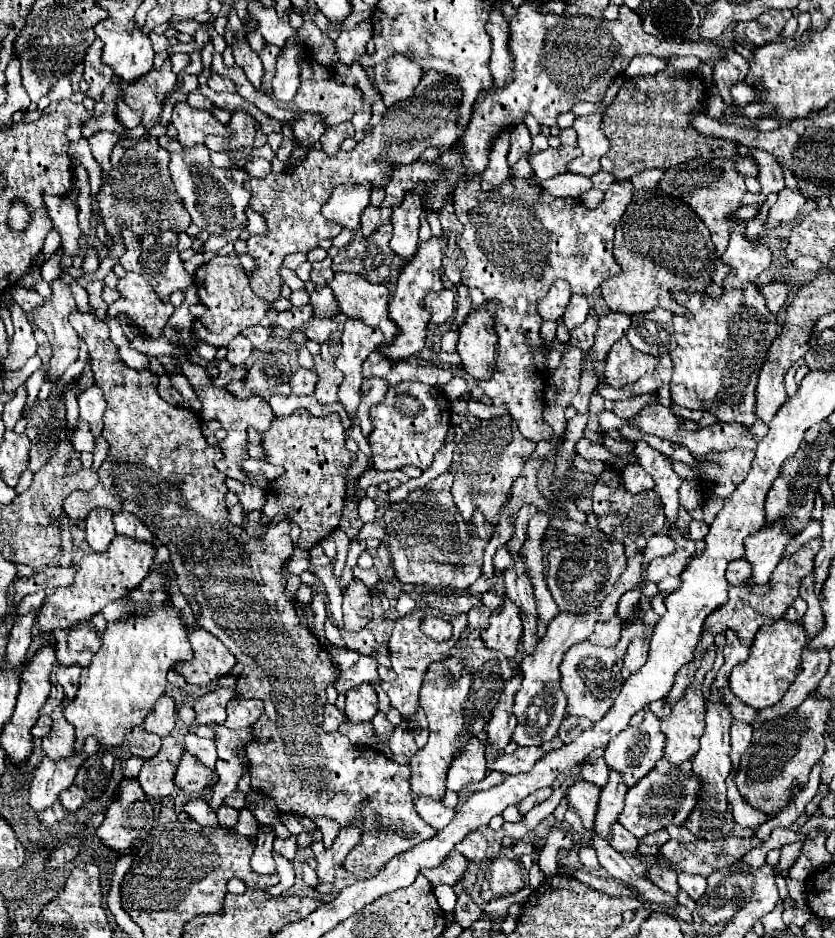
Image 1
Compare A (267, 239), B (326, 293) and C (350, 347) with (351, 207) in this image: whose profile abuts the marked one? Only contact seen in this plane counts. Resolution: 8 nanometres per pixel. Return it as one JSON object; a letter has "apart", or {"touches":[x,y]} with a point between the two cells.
{"A":{"touches":[331,193]},"B":"apart","C":"apart"}

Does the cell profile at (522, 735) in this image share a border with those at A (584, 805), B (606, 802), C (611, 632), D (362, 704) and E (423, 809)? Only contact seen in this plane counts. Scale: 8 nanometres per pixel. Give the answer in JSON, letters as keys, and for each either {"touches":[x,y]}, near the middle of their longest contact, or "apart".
{"A":"apart","B":"apart","C":{"touches":[593,630]},"D":"apart","E":"apart"}

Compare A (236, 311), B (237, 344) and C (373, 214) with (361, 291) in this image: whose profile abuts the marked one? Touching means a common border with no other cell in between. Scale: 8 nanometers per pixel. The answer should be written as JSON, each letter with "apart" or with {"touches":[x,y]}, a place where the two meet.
{"A":"apart","B":"apart","C":"apart"}

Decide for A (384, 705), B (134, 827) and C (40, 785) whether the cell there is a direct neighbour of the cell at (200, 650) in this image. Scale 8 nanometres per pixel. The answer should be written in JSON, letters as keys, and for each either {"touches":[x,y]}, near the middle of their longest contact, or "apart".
{"A":"apart","B":"apart","C":"apart"}

